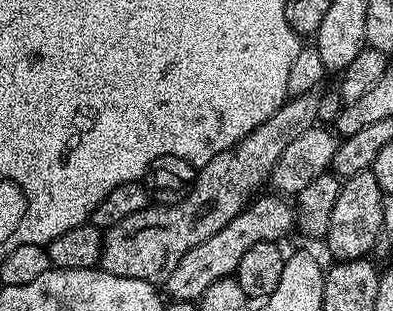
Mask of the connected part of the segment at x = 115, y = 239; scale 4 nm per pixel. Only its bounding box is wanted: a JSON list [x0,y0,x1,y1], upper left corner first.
[99,91,319,285]

